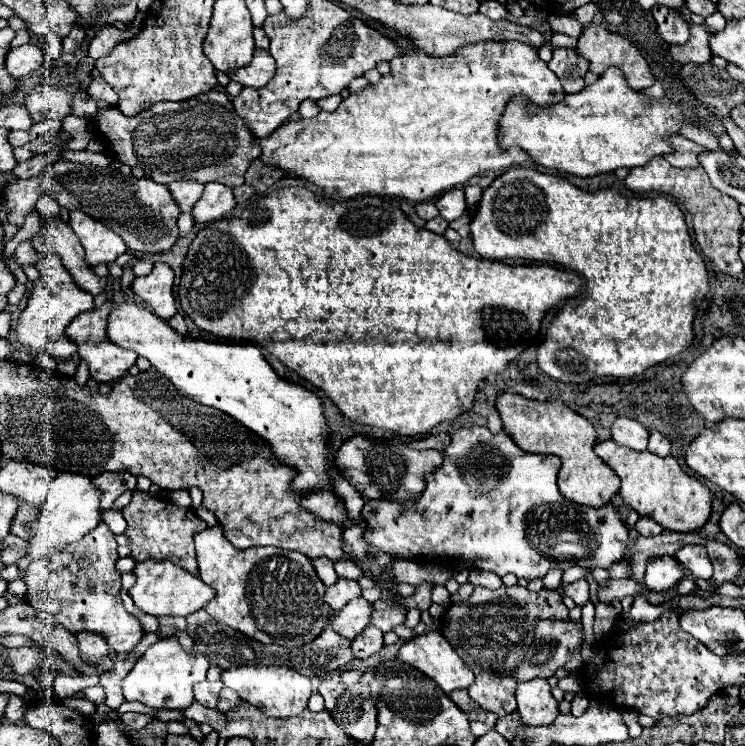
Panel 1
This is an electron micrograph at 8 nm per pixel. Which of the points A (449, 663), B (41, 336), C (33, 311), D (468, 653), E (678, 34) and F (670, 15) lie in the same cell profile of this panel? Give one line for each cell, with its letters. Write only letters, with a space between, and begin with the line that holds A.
A
B C
D
E F

